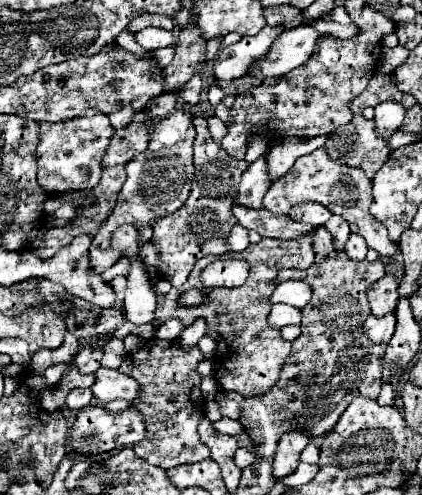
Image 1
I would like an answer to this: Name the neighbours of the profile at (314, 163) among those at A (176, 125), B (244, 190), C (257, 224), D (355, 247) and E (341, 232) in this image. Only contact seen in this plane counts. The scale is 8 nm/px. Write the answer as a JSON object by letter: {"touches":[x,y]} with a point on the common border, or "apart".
{"A":"apart","B":{"touches":[265,194]},"C":{"touches":[274,213]},"D":{"touches":[361,236]},"E":{"touches":[344,219]}}

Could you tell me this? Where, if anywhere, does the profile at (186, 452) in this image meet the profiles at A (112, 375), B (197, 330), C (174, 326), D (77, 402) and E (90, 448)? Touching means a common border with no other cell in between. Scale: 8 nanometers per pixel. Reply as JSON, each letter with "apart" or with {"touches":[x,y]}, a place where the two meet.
{"A":{"touches":[135,380]},"B":{"touches":[182,348]},"C":{"touches":[165,339]},"D":"apart","E":{"touches":[143,424]}}

